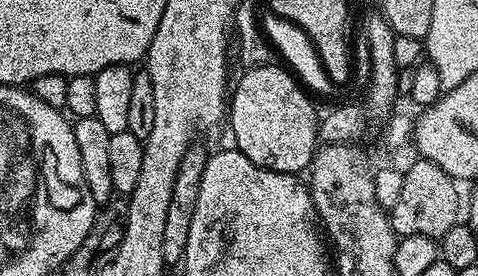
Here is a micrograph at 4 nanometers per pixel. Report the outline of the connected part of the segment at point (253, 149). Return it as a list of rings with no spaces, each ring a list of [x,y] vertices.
[[[272,62],[266,64],[265,66],[261,66],[260,68],[249,68],[246,69],[242,74],[243,77],[239,80],[239,85],[234,85],[233,91],[229,96],[229,120],[231,116],[231,132],[235,135],[235,140],[233,140],[234,147],[238,148],[239,151],[245,154],[245,158],[249,158],[254,164],[257,166],[261,166],[262,168],[268,168],[269,170],[273,170],[274,172],[289,172],[292,174],[299,174],[310,165],[311,159],[314,158],[315,153],[317,151],[317,145],[319,144],[319,122],[320,117],[315,116],[315,108],[311,105],[312,97],[308,95],[305,91],[303,84],[296,79],[294,75],[286,67],[280,66],[278,68],[278,63]]]

